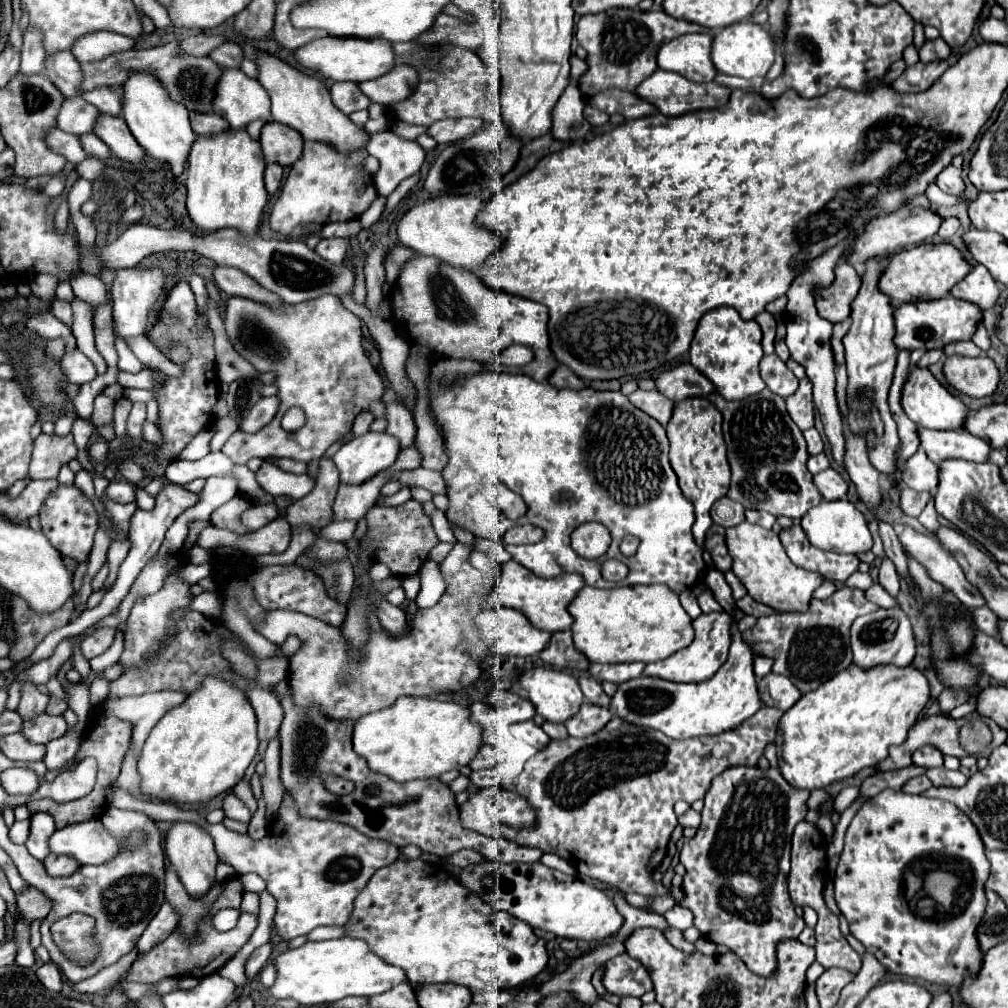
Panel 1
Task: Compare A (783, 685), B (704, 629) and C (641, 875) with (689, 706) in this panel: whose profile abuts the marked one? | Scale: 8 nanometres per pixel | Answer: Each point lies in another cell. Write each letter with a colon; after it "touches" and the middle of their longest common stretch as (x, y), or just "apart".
A: touches (758, 692)
B: touches (697, 681)
C: touches (686, 738)

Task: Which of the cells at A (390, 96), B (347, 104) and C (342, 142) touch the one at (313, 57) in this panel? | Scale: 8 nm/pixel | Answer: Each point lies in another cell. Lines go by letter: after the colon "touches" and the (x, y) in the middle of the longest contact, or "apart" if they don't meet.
A: touches (378, 77)
B: touches (346, 81)
C: touches (316, 75)

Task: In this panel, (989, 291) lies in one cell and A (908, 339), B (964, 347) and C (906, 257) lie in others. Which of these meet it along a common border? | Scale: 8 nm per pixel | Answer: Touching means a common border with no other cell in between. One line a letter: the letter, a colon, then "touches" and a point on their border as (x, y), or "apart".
A: touches (967, 301)
B: apart
C: touches (959, 281)

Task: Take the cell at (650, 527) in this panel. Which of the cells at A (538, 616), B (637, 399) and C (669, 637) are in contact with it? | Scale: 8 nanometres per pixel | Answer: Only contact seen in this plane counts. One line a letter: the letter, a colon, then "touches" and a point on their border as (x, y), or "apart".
A: touches (549, 577)
B: touches (644, 412)
C: touches (633, 585)

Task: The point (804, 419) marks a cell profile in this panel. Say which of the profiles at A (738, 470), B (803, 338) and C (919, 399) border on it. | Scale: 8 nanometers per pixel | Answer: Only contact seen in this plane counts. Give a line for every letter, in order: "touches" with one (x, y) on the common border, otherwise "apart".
A: touches (790, 416)
B: touches (811, 392)
C: apart

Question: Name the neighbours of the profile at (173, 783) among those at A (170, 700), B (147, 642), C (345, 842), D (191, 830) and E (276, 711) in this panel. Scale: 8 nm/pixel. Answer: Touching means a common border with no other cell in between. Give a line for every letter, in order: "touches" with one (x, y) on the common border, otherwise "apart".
A: touches (156, 724)
B: touches (220, 677)
C: touches (165, 801)
D: apart
E: touches (254, 713)

